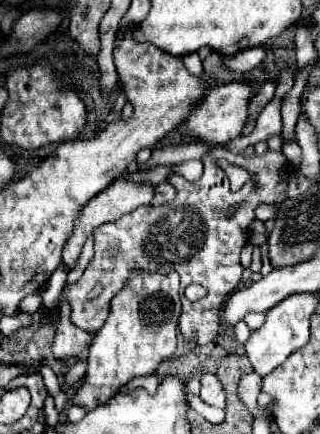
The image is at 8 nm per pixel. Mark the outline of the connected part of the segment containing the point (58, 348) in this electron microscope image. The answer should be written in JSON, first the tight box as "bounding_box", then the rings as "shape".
{"bounding_box":[53,315,91,359],"shape":[[[59,315],[59,325],[57,325],[57,335],[53,339],[53,355],[55,359],[65,359],[65,357],[79,357],[87,345],[91,343],[91,333],[81,331],[69,321],[69,315]]]}

